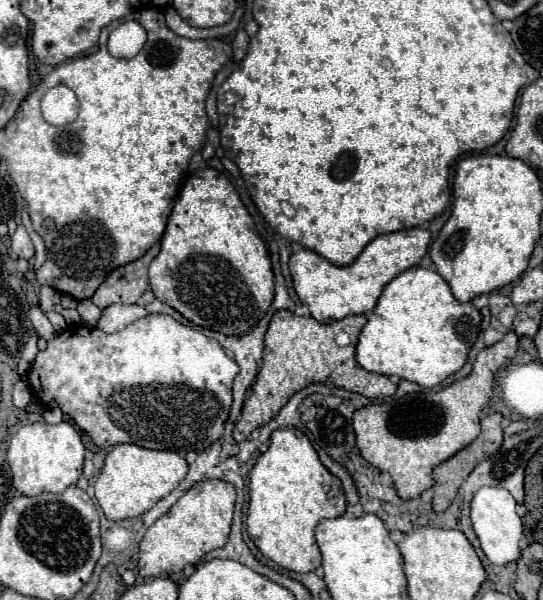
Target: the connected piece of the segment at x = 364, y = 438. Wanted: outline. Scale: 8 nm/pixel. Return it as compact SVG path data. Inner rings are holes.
M507 332L503 340L479 352L473 372L439 392L405 394L385 404L371 404L353 414L353 428L361 456L393 476L397 494L403 500L419 498L433 486L433 468L469 446L481 432L481 410L493 394L493 380L501 366L509 364L517 352L519 338Z

